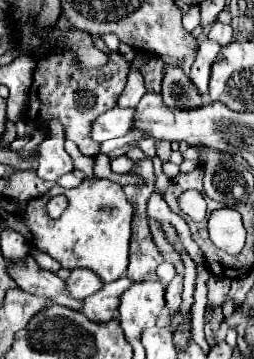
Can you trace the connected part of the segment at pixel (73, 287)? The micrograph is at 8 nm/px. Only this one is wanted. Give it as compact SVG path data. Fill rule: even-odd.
M75 268L71 272L71 276L67 278L67 288L73 298L85 300L87 296L91 296L93 292L97 292L101 288L101 282L99 282L97 274L91 274L91 270Z

